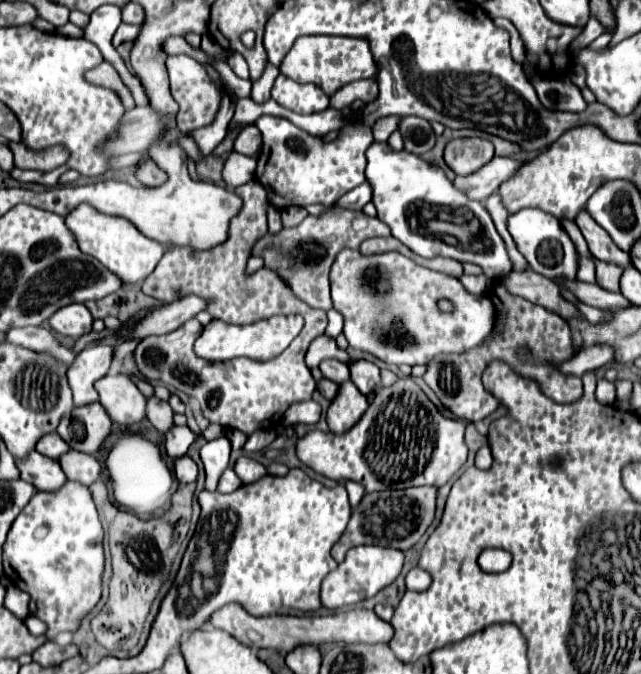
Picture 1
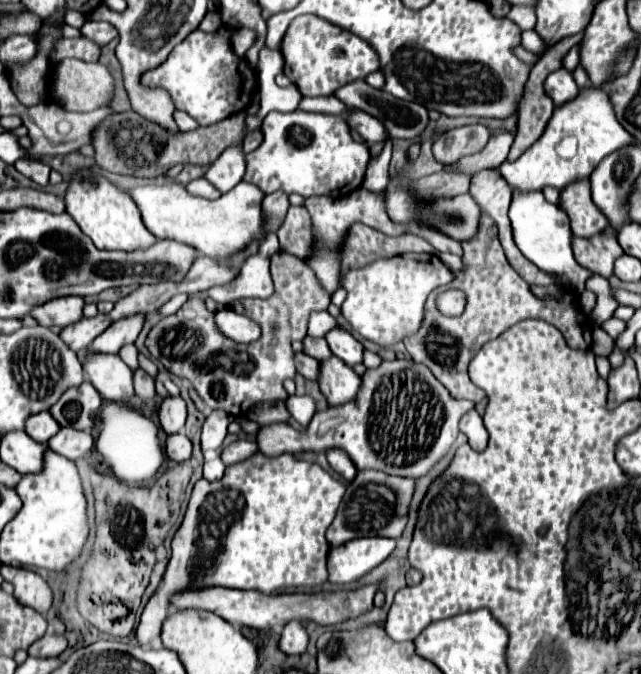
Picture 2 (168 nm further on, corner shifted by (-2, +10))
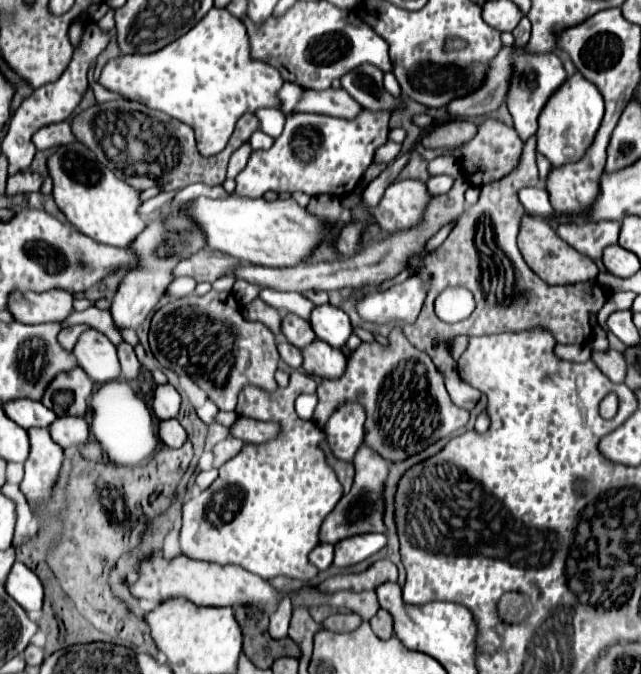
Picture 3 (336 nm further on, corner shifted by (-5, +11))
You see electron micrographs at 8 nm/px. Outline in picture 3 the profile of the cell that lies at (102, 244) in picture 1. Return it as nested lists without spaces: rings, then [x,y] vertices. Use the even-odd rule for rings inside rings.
[[[83,143],[61,145],[47,159],[47,169],[53,179],[53,199],[57,207],[83,235],[103,245],[125,247],[145,229],[145,221],[137,215],[137,207],[141,205],[139,191],[117,179]]]

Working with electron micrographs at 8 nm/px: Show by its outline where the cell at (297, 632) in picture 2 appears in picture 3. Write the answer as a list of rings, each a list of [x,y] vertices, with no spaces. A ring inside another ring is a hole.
[[[281,597],[277,609],[269,615],[269,635],[277,639],[287,637],[289,621],[291,621],[291,601],[289,597]]]

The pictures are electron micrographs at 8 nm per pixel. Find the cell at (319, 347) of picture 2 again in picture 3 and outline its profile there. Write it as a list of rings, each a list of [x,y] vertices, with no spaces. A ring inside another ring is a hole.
[[[283,313],[281,317],[281,333],[285,335],[285,339],[295,345],[295,347],[305,347],[315,339],[315,333],[311,329],[311,325],[307,321],[301,321],[301,317],[297,317],[295,313]]]

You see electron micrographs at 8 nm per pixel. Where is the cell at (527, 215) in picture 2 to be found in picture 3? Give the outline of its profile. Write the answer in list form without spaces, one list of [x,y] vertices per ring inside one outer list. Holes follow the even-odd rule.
[[[525,187],[519,191],[519,201],[523,203],[525,211],[541,217],[541,215],[553,215],[553,207],[549,203],[549,195],[545,193],[545,187]]]

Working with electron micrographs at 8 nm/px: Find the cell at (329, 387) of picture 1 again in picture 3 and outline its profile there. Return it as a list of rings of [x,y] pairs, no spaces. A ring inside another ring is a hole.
[[[283,341],[283,343],[277,345],[277,349],[279,349],[281,359],[283,359],[289,367],[293,367],[293,369],[299,369],[299,367],[301,367],[301,351],[299,351],[295,345],[289,345],[287,341]]]

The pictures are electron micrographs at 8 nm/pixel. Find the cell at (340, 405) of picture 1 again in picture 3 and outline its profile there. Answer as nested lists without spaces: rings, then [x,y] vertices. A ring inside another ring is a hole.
[[[315,339],[305,349],[301,349],[303,363],[301,369],[309,375],[327,377],[327,379],[339,379],[345,373],[345,355],[341,349],[333,349],[331,345],[325,345],[325,341]]]

